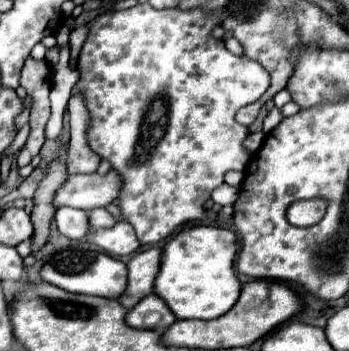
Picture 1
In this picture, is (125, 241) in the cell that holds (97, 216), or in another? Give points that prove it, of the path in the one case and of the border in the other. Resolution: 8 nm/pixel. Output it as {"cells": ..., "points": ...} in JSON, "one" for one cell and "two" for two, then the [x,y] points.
{"cells":"two","points":[[90,231],[94,231],[100,228],[111,228],[118,221]]}

